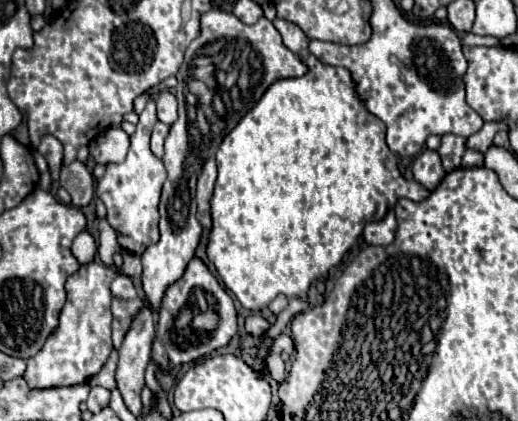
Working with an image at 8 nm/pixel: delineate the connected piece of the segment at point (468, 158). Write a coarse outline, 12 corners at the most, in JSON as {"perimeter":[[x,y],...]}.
{"perimeter":[[467,149],[463,155],[463,165],[481,167],[483,153]]}

